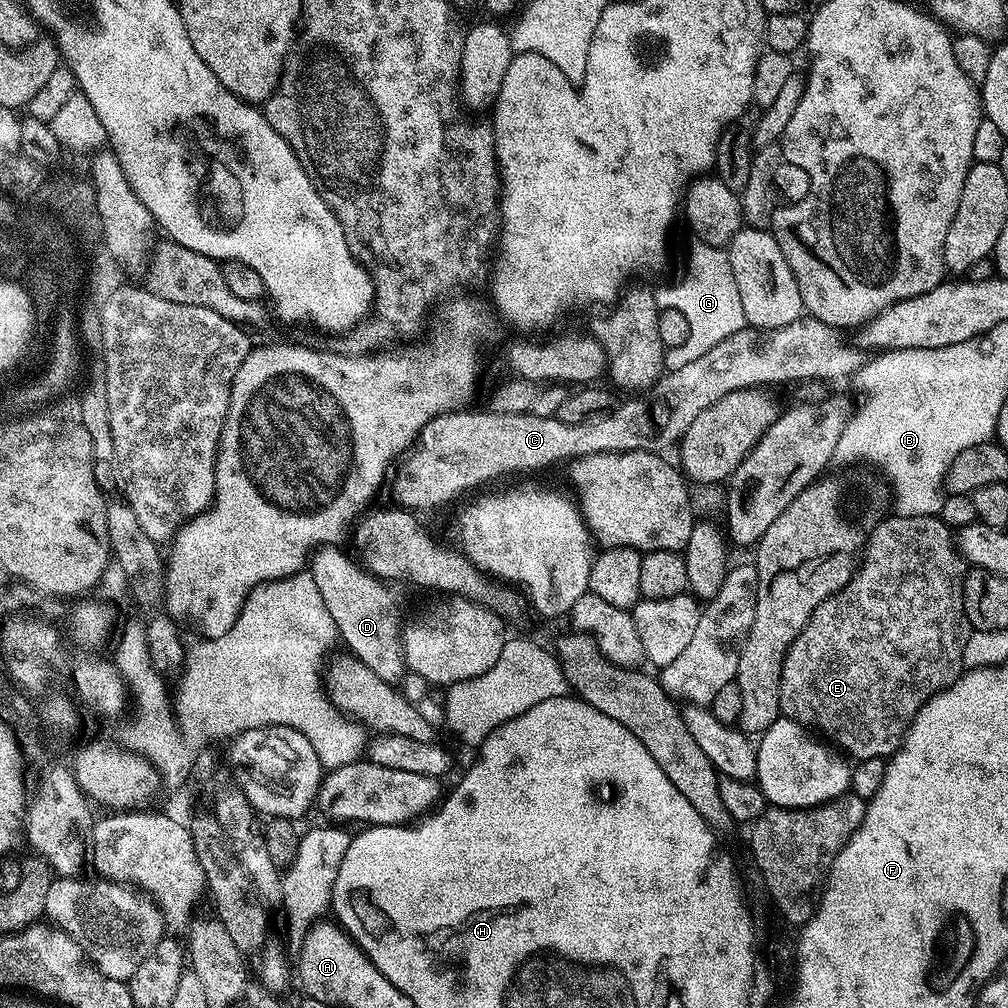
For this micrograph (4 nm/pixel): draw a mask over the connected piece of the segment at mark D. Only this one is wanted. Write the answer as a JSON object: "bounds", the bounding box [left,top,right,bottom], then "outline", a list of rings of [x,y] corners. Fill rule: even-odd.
{"bounds":[310,546,407,686],"outline":[[[325,546],[310,560],[310,575],[322,592],[323,601],[334,620],[337,635],[364,666],[393,686],[407,677],[403,644],[403,625],[398,606],[383,581],[348,558],[339,547]]]}

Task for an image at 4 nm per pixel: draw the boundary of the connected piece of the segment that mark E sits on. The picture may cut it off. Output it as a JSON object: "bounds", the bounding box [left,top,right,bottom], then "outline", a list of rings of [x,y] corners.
{"bounds":[780,514,970,761],"outline":[[[895,514],[889,515],[889,520],[881,519],[879,523],[873,527],[868,533],[866,547],[863,549],[862,555],[858,560],[858,567],[853,572],[848,585],[841,592],[836,592],[830,598],[826,598],[821,602],[814,611],[812,617],[806,622],[806,626],[796,635],[796,640],[788,647],[788,652],[784,655],[782,662],[782,678],[780,679],[780,711],[787,719],[798,722],[804,728],[811,730],[813,733],[819,734],[825,741],[831,742],[841,753],[847,754],[853,761],[865,760],[866,758],[888,758],[892,753],[900,747],[900,743],[904,741],[904,734],[908,727],[912,724],[912,719],[916,717],[916,712],[927,702],[931,696],[935,696],[942,688],[948,688],[953,682],[960,677],[965,671],[964,667],[964,651],[966,650],[966,638],[970,631],[968,615],[964,609],[964,577],[966,575],[966,561],[960,557],[960,553],[956,551],[954,545],[954,536],[950,528],[943,523],[939,515],[935,516],[898,516]]]}

